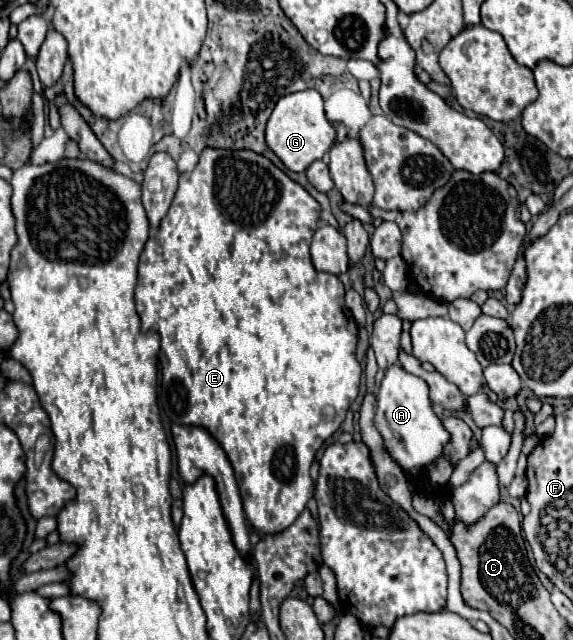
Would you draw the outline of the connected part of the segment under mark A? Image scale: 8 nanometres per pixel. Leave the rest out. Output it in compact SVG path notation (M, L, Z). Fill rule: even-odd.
M391 365L385 369L385 377L377 393L375 427L379 429L383 445L393 457L393 461L405 473L409 473L415 483L425 477L421 475L421 471L425 471L427 465L443 457L443 449L451 439L449 431L443 427L441 419L431 409L427 383L421 377L407 373L401 365Z

